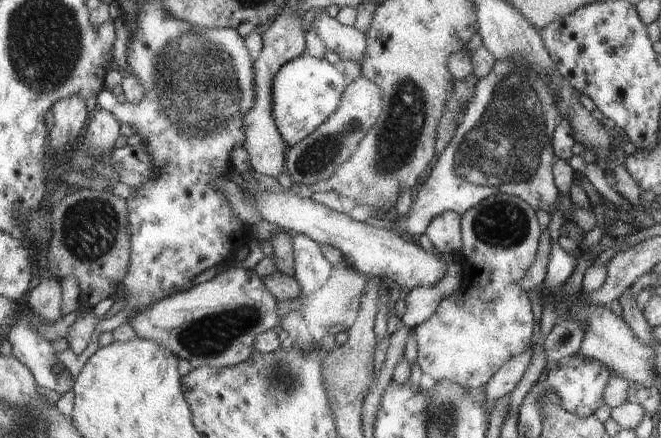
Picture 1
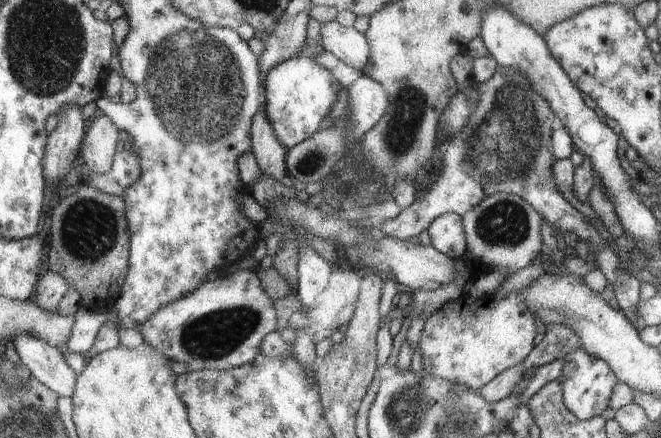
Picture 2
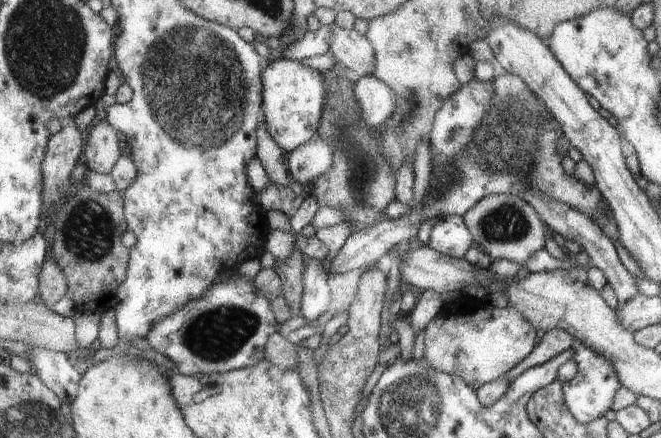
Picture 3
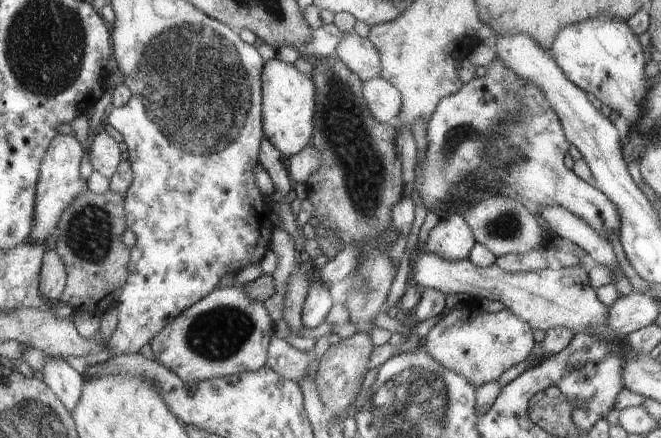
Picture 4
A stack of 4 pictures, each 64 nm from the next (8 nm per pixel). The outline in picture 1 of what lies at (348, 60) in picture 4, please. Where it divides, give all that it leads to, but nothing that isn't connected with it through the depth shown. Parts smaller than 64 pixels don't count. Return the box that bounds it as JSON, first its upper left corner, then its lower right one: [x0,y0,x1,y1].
[315,8,365,62]

